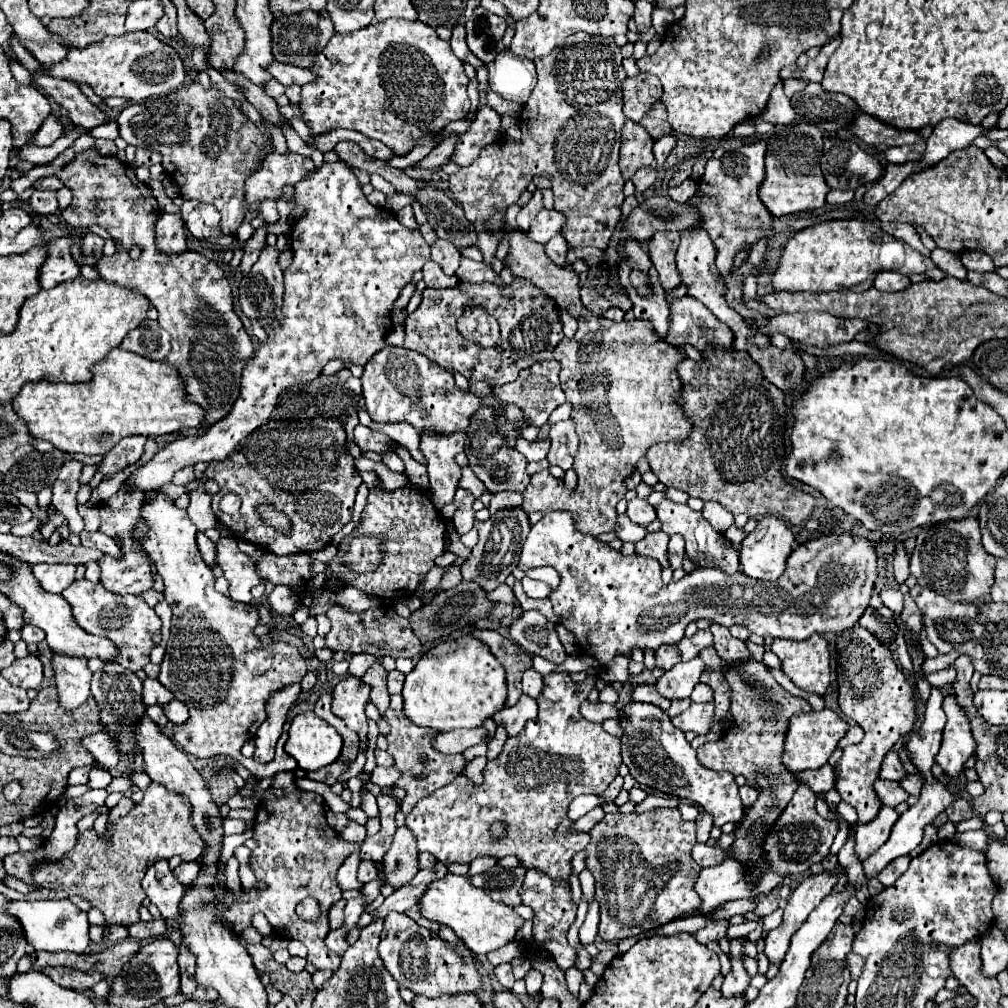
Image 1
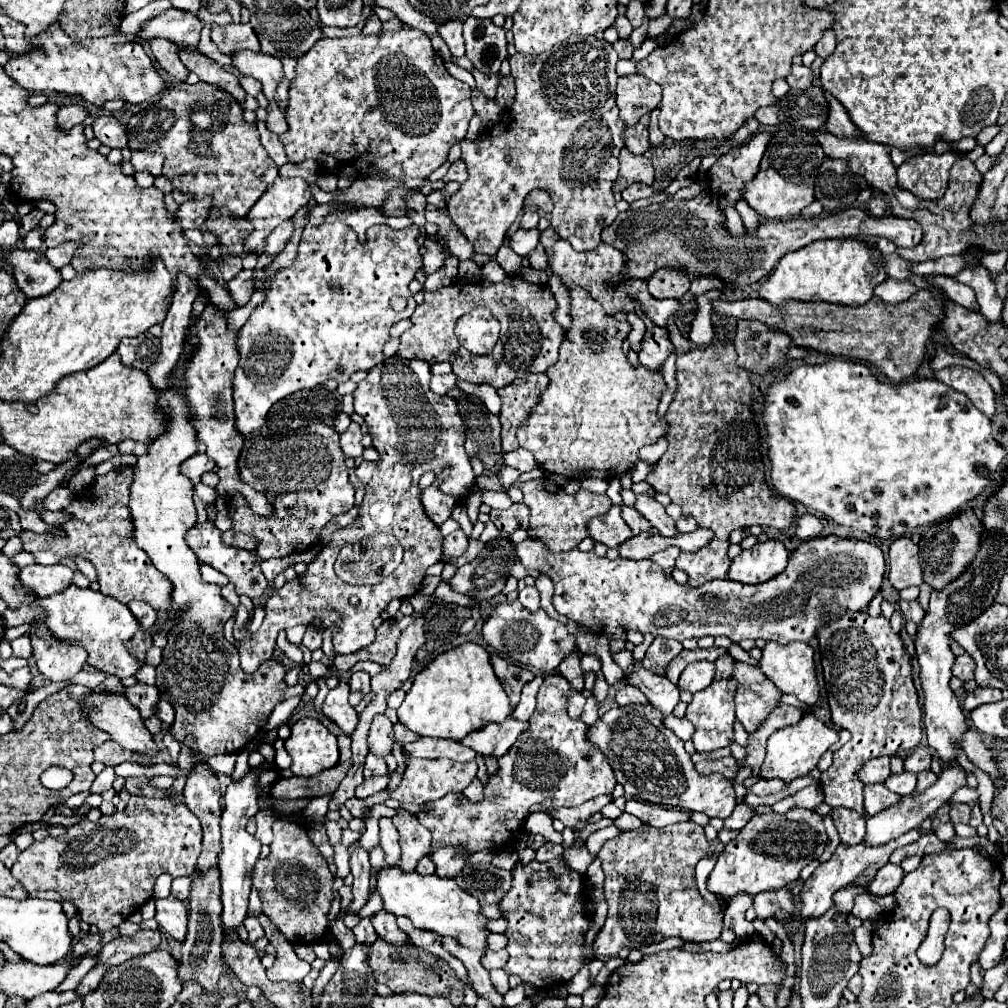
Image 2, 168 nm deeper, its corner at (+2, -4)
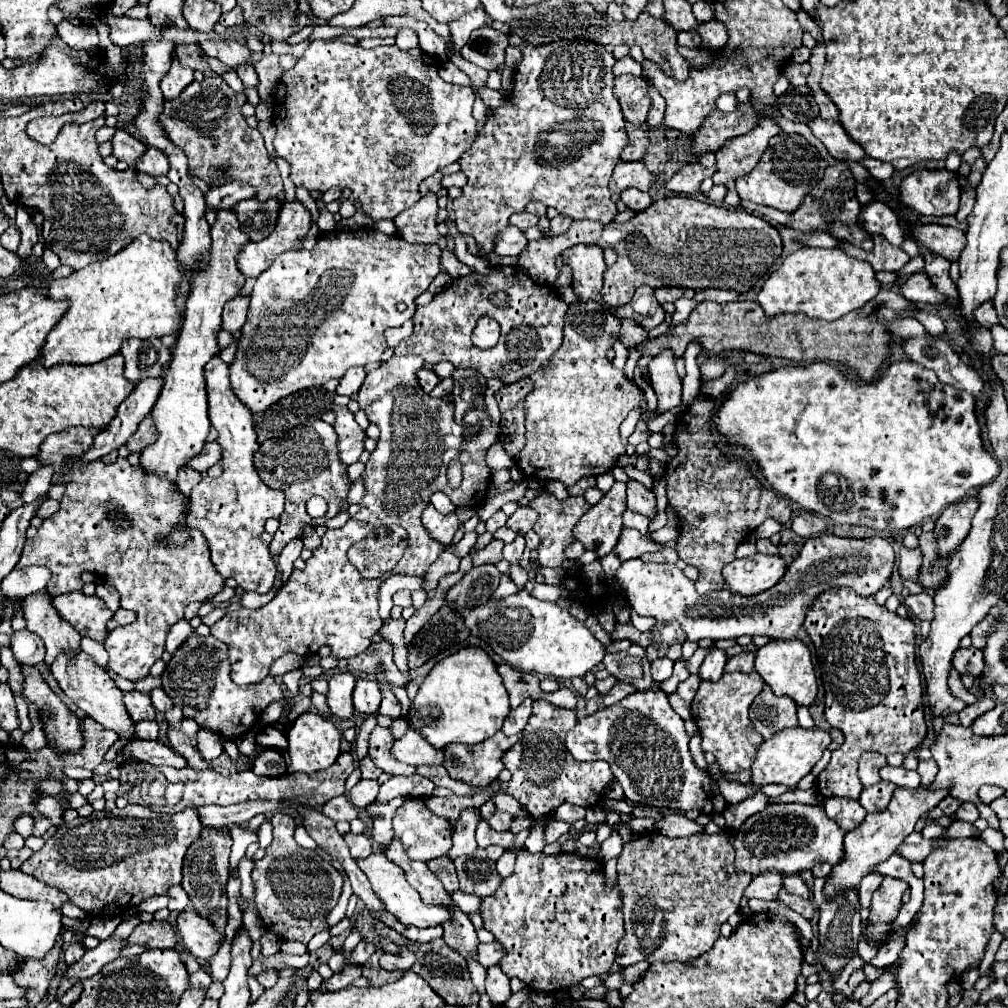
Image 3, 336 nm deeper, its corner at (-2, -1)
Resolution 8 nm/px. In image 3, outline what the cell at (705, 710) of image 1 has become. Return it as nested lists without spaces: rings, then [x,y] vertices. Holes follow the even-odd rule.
[[[731,672],[723,674],[717,682],[703,680],[691,702],[691,712],[701,732],[701,748],[703,752],[715,754],[717,764],[725,774],[747,770],[755,760],[757,746],[763,742],[763,738],[751,728],[749,720],[749,706],[763,686],[765,682],[757,672]]]

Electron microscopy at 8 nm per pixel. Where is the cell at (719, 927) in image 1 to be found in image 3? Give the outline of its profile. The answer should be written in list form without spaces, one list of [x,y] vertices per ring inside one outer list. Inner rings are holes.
[[[761,872],[753,878],[749,888],[745,890],[745,898],[761,898],[761,900],[775,900],[781,888],[783,876],[779,872]]]

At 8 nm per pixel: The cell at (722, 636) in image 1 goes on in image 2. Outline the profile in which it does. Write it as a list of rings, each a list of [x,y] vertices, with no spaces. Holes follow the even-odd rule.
[[[735,661],[731,679],[735,679],[737,683],[735,691],[737,719],[743,723],[745,731],[751,733],[777,707],[781,693],[775,691],[777,687],[763,675],[763,671],[759,671],[759,667],[753,667],[749,663]]]

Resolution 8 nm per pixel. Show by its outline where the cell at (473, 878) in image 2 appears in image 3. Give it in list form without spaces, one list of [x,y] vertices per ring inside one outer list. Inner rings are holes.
[[[477,848],[475,856],[455,858],[453,864],[455,864],[463,892],[477,894],[477,896],[489,896],[501,884],[501,878],[495,870],[495,862],[487,856],[483,848]]]

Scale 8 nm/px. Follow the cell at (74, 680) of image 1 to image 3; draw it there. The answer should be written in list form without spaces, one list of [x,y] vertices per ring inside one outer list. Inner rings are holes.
[[[37,592],[35,596],[23,598],[23,614],[27,620],[27,630],[35,632],[45,648],[45,664],[49,666],[57,654],[75,654],[79,652],[79,632],[51,608],[51,594],[49,592]]]

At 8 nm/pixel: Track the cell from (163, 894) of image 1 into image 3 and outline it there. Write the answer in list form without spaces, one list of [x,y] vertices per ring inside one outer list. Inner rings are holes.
[[[189,910],[179,914],[175,928],[177,928],[185,948],[193,956],[205,960],[205,964],[217,954],[221,944],[227,940],[225,934],[215,932],[215,926],[209,920],[205,920],[197,912],[189,912]]]

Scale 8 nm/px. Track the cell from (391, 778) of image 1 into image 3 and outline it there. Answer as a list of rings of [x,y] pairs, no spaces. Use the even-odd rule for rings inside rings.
[[[359,780],[351,790],[349,790],[349,800],[357,808],[367,808],[371,802],[375,802],[379,792],[379,782],[377,780]]]

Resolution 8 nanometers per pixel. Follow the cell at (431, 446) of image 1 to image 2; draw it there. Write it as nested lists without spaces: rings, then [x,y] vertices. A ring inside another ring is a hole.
[[[443,467],[437,475],[435,475],[435,481],[433,485],[429,485],[427,489],[423,489],[423,507],[425,507],[425,513],[429,515],[429,519],[435,523],[435,525],[441,525],[445,519],[449,519],[451,511],[455,509],[457,505],[457,499],[453,495],[447,495],[443,493],[439,487],[441,483],[449,477],[449,467]]]

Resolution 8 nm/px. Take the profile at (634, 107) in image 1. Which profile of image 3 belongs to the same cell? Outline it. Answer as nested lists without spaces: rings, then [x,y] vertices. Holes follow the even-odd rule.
[[[615,76],[615,98],[621,104],[623,118],[631,124],[645,124],[651,100],[647,96],[647,80],[643,76]]]

